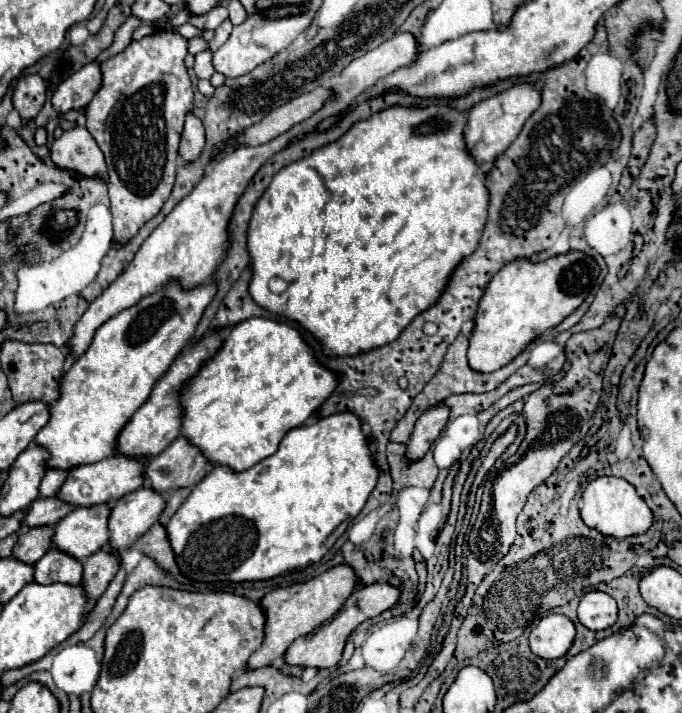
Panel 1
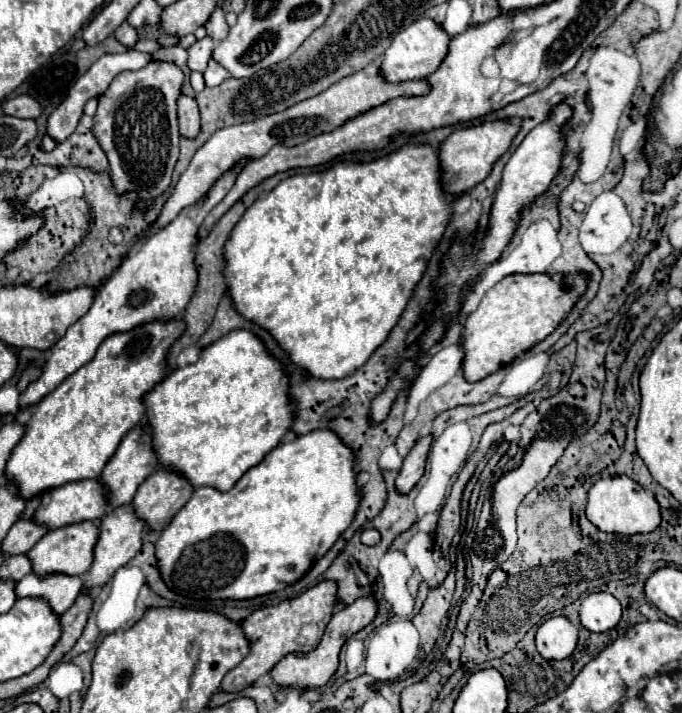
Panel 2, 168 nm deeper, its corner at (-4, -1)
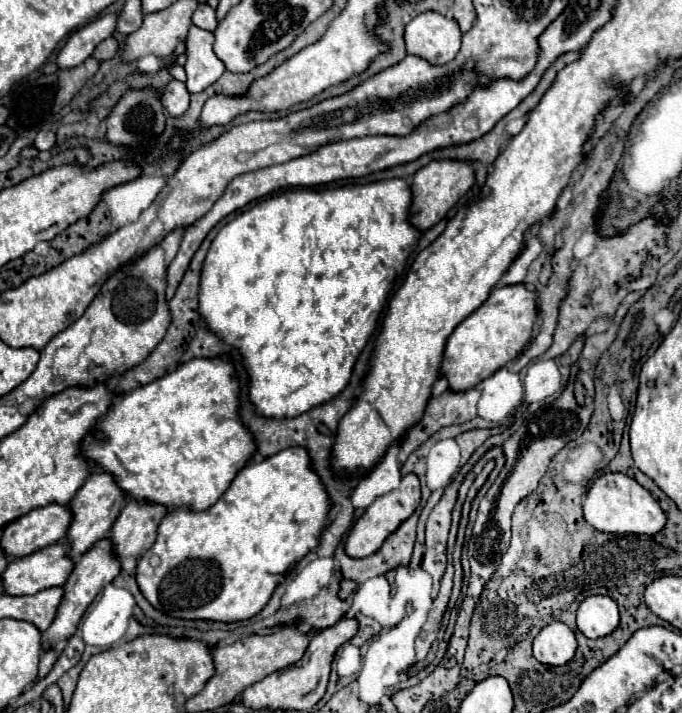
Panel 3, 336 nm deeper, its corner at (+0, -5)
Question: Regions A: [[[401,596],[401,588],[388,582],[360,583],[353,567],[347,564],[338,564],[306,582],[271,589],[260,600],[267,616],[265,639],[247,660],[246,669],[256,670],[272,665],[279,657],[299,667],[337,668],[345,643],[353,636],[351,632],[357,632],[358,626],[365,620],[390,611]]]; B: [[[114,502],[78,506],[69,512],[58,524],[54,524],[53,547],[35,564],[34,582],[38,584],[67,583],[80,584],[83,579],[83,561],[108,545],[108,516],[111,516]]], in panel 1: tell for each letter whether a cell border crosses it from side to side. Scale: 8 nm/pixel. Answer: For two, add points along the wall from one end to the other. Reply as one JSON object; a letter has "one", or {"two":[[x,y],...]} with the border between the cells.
{"A":{"two":[[359,583],[331,618],[310,632],[300,635],[287,648],[284,656]]},"B":{"two":[[53,547],[57,547],[82,561]]}}

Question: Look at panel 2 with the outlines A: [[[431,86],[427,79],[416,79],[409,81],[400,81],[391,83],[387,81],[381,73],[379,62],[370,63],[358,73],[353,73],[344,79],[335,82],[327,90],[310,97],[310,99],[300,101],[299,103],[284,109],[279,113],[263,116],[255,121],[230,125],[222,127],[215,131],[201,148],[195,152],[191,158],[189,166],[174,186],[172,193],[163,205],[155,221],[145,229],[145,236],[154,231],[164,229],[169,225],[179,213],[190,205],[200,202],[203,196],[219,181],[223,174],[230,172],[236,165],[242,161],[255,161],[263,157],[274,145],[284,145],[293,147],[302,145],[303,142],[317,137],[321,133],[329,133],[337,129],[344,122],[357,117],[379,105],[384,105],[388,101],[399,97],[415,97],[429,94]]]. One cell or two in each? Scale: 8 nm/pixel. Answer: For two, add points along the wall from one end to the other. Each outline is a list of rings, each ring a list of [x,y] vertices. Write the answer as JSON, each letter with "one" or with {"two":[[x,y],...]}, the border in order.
{"A":"one"}

